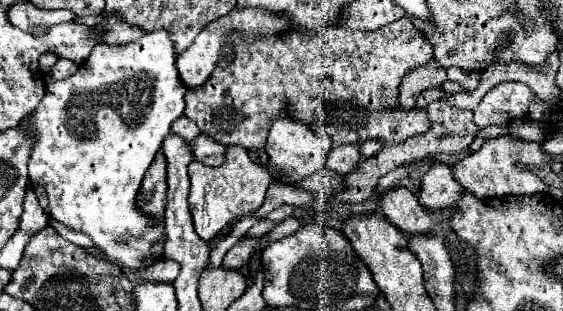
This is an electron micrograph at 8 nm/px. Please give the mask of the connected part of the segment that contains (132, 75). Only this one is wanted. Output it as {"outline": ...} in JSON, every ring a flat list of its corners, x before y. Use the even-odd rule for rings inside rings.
{"outline":[[153,32,143,34,139,40,125,46,99,42,71,78,47,80,45,90,47,94,39,106,25,118,25,124,33,124,35,130,27,166,41,208,51,220,89,234,103,252,117,258,121,264,129,268,145,268,141,258,147,256,151,244,163,236,165,226,143,216,135,206,135,196,143,174,161,148,171,124,181,118,185,110,183,94,187,88,179,80,175,68,175,48,171,38,167,38,167,32],[117,236,123,236,125,244,117,244]]}

